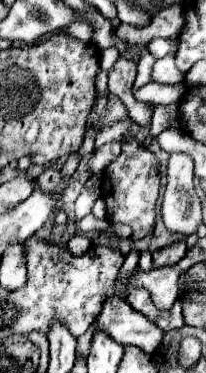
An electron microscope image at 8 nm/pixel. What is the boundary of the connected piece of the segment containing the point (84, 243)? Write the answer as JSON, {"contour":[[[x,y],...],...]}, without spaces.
{"contour":[[[75,234],[67,242],[67,250],[71,250],[73,254],[85,254],[85,250],[89,250],[89,246],[91,246],[91,240],[85,234]]]}

